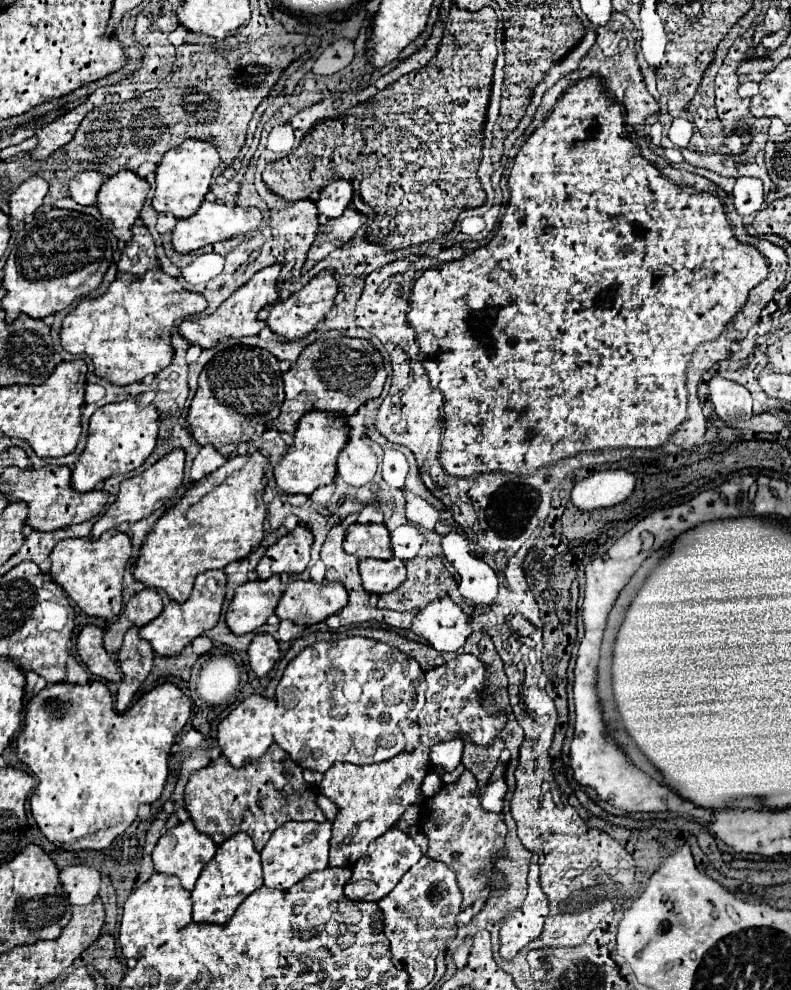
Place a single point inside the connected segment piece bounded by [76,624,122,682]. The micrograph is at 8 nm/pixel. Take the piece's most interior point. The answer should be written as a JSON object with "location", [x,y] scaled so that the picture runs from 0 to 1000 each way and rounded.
{"location":[126,670]}

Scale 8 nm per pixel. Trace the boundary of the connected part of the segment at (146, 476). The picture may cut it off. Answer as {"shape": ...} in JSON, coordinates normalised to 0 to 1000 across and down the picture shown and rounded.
{"shape":[[[223,453],[217,455],[215,459],[210,459],[205,465],[200,465],[197,469],[192,469],[187,475],[182,475],[180,479],[174,481],[167,481],[162,485],[157,485],[152,489],[152,499],[147,503],[147,507],[126,521],[126,525],[119,529],[116,533],[116,541],[119,545],[139,535],[139,533],[149,533],[152,529],[164,529],[164,527],[172,527],[172,525],[180,525],[185,523],[187,519],[192,519],[195,515],[210,511],[220,501],[223,497],[228,495],[230,491],[230,485],[233,485],[233,455],[230,453]]]}

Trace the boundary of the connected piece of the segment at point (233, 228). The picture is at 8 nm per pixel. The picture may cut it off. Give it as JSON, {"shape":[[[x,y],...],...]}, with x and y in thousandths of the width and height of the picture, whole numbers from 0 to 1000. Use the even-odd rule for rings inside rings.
{"shape":[[[258,204],[250,214],[235,222],[225,222],[220,234],[217,234],[217,246],[223,255],[245,255],[260,246],[281,244],[296,238],[308,238],[314,234],[321,234],[331,226],[331,214],[321,208],[306,210],[306,208],[286,208],[276,204]]]}

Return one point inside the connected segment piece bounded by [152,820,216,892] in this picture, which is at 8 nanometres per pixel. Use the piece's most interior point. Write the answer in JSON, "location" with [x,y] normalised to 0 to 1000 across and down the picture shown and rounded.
{"location":[231,860]}

